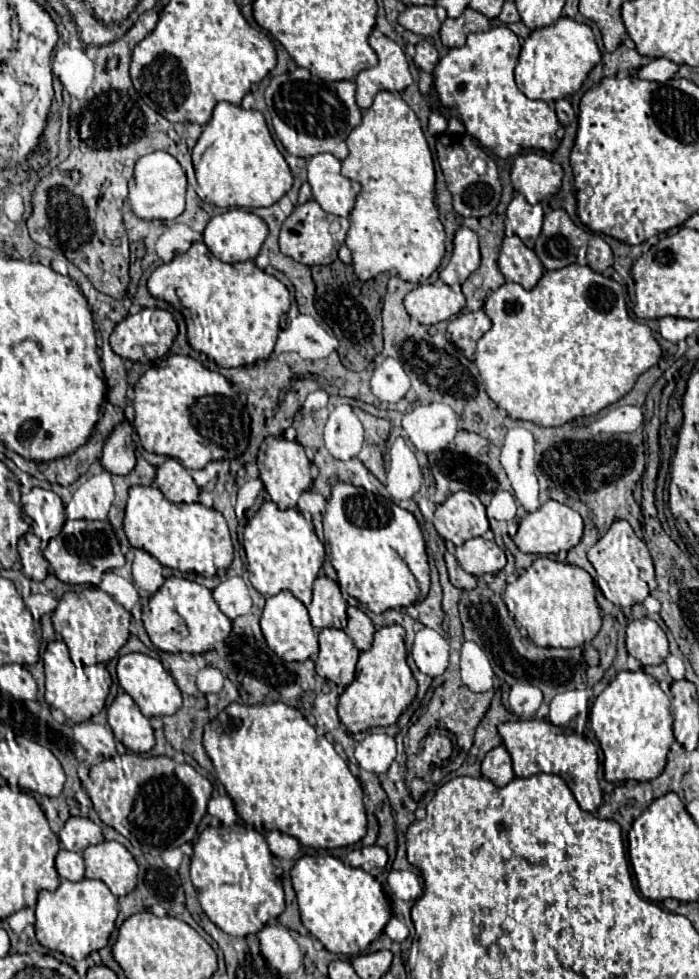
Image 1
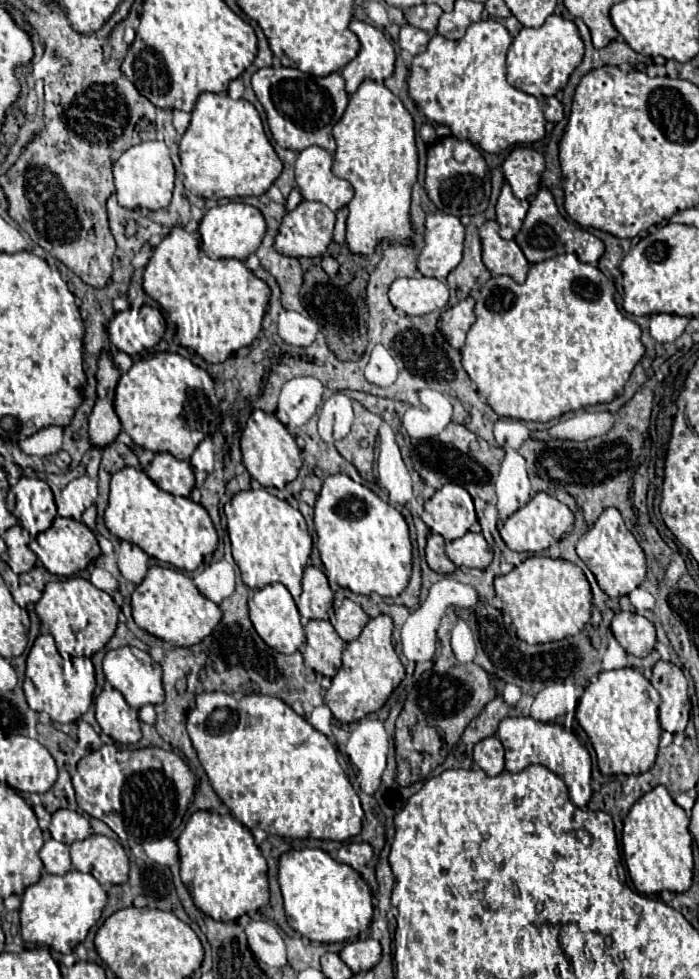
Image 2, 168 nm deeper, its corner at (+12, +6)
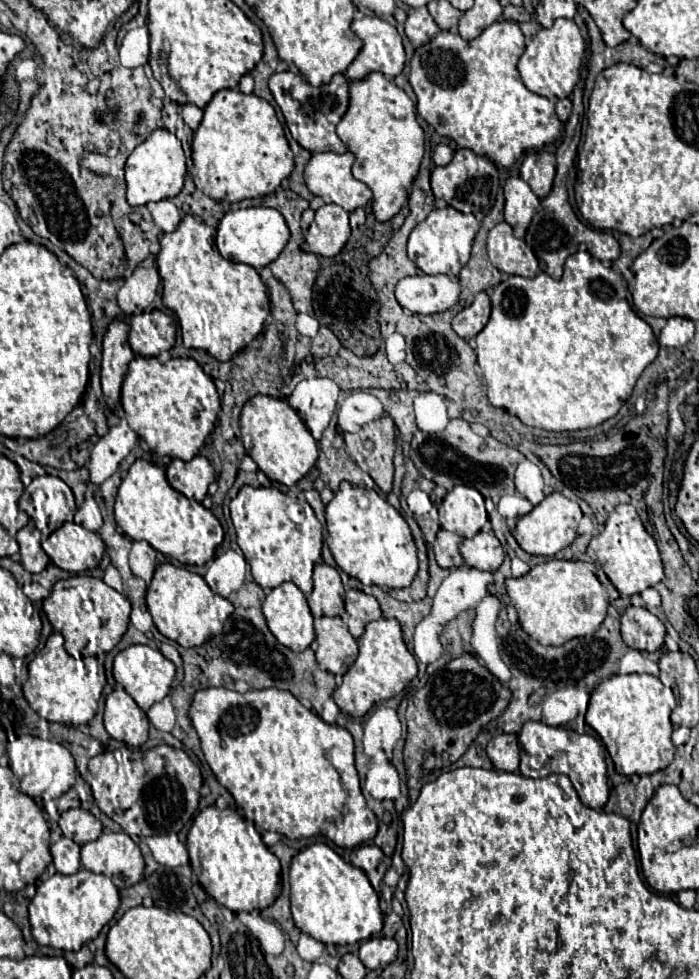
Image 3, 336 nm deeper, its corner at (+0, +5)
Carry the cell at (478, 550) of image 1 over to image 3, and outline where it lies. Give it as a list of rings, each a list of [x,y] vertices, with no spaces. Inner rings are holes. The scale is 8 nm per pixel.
[[[480,531],[472,539],[464,539],[460,543],[460,553],[468,567],[480,571],[496,571],[504,561],[504,549],[494,533]]]

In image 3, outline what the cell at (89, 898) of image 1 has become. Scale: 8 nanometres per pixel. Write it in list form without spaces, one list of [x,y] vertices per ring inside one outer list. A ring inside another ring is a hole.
[[[80,869],[74,875],[52,875],[38,883],[36,895],[30,901],[30,925],[38,945],[50,945],[64,951],[80,951],[80,947],[98,937],[100,929],[114,917],[120,905],[116,885],[98,873]]]

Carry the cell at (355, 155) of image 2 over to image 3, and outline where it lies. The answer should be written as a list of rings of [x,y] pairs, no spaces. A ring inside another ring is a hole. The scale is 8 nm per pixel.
[[[372,73],[364,81],[350,83],[350,107],[348,107],[346,115],[342,117],[342,121],[338,123],[336,131],[338,131],[338,137],[348,145],[348,151],[354,153],[354,157],[356,157],[352,175],[358,181],[366,183],[372,191],[372,211],[374,211],[376,221],[380,221],[380,223],[390,221],[396,213],[400,213],[400,209],[408,201],[410,189],[420,171],[420,161],[424,157],[424,131],[416,121],[414,103],[400,87],[396,87],[384,75]]]

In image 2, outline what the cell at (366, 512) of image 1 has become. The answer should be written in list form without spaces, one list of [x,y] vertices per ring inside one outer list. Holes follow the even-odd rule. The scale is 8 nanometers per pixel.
[[[346,474],[328,476],[314,506],[314,528],[316,528],[317,548],[326,568],[326,576],[336,584],[364,596],[376,592],[380,596],[392,596],[392,598],[402,594],[404,588],[408,586],[408,578],[410,578],[408,570],[412,558],[408,524],[404,522],[404,516],[398,510],[394,510],[388,502],[380,500],[370,488],[354,482]]]

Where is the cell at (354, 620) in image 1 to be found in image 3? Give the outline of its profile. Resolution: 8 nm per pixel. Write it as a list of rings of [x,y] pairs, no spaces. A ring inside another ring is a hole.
[[[350,589],[346,593],[346,613],[348,613],[348,629],[354,639],[358,639],[364,633],[364,627],[370,621],[378,621],[382,617],[378,601],[356,589]]]

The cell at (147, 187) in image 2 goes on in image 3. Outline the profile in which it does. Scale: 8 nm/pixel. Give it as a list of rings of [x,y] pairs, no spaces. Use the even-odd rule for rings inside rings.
[[[158,129],[148,135],[144,143],[140,143],[126,161],[126,187],[128,187],[128,203],[134,207],[148,205],[162,199],[172,199],[182,191],[186,179],[186,163],[184,151],[176,135],[166,129]]]

